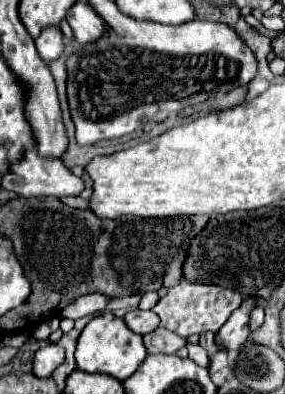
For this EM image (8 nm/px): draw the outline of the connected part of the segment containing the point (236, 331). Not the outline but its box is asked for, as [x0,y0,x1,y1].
[215,298,255,352]

